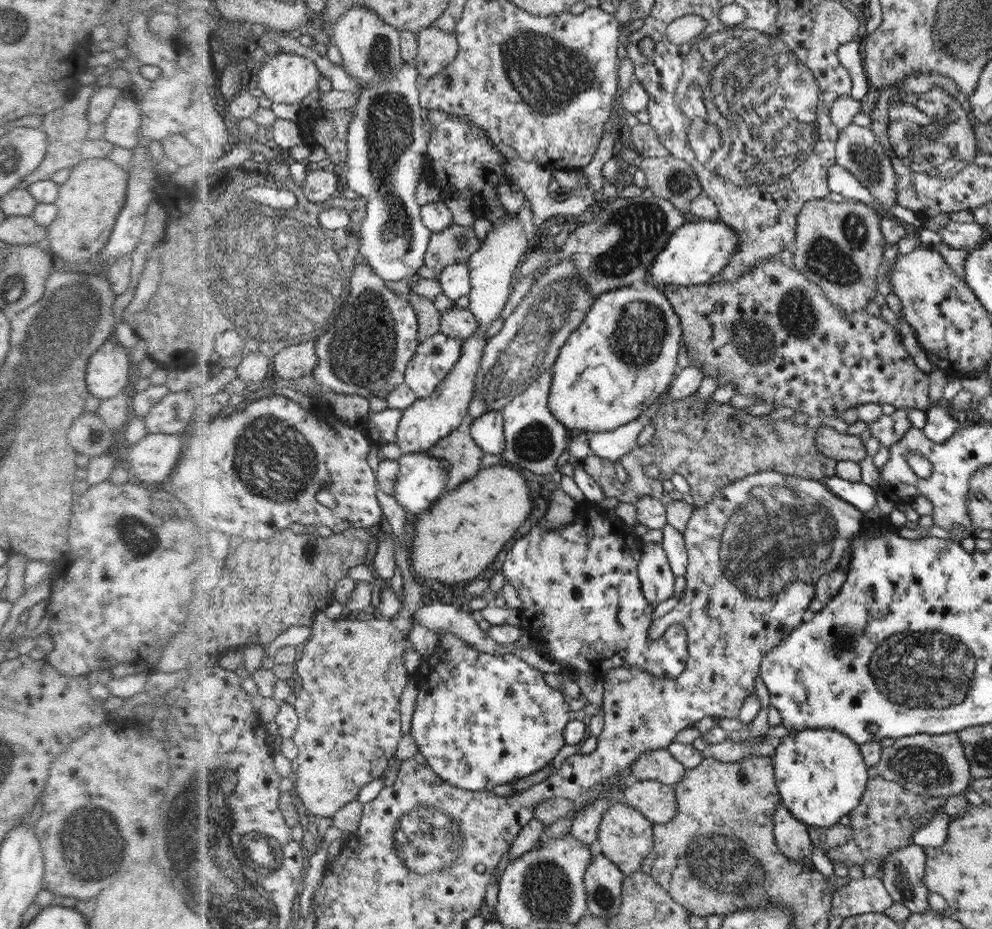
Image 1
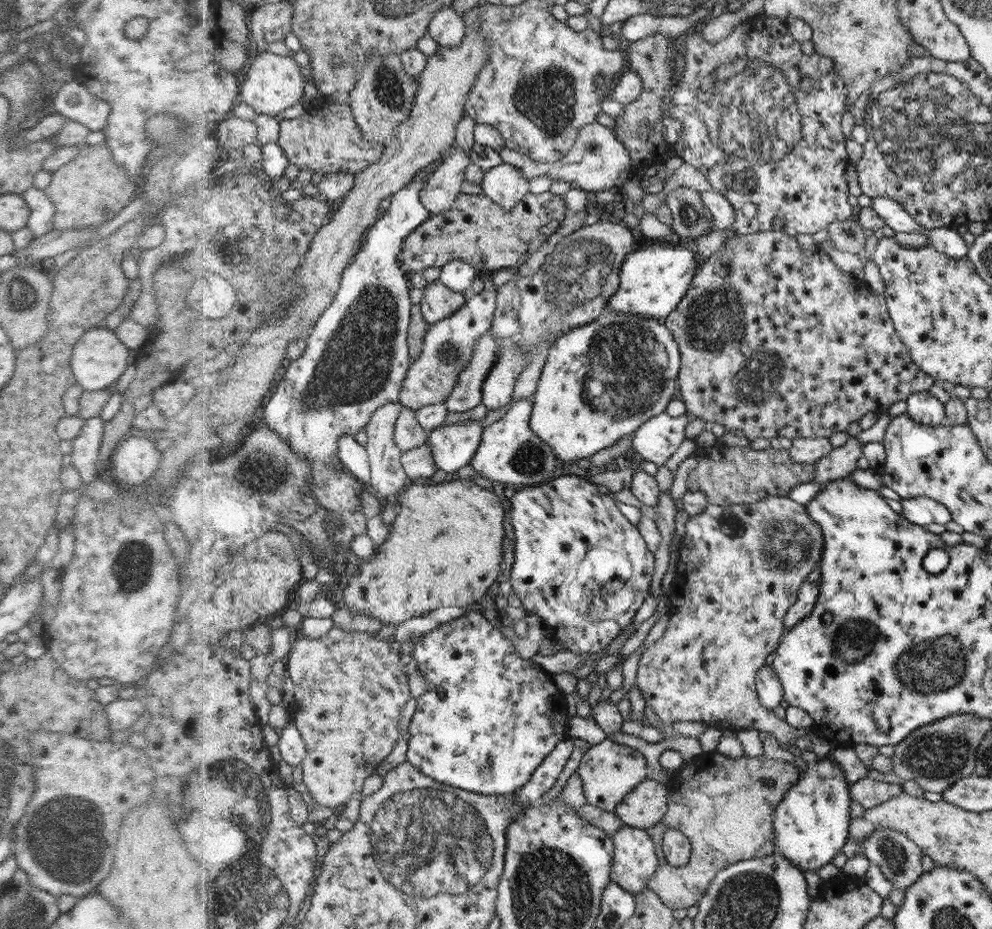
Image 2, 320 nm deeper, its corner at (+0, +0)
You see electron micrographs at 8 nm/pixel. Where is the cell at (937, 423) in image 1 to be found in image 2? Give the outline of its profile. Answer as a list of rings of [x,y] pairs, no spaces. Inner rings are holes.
[[[929,391],[910,395],[905,401],[908,416],[911,416],[915,421],[930,426],[942,424],[945,404],[932,396]]]

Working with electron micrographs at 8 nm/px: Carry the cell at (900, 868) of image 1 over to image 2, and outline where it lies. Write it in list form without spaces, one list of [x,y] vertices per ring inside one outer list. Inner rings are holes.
[[[890,827],[875,828],[861,846],[869,862],[880,867],[895,888],[906,890],[924,871],[922,849],[906,833]]]

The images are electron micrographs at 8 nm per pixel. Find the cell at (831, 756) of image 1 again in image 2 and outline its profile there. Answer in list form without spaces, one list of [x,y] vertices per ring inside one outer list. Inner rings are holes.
[[[830,756],[819,757],[802,772],[804,774],[798,783],[785,794],[773,815],[775,852],[784,853],[802,872],[816,872],[825,864],[832,863],[848,840],[849,824],[853,820],[848,811],[853,787],[847,783],[841,764],[831,760]]]

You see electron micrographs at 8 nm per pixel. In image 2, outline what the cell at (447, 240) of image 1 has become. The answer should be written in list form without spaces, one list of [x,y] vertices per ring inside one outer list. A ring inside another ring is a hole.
[[[550,191],[542,194],[528,192],[511,211],[500,208],[483,193],[460,193],[452,208],[444,214],[433,214],[426,224],[408,236],[402,264],[409,273],[422,272],[432,266],[442,269],[452,261],[467,262],[481,274],[502,268],[518,269],[556,232],[565,219],[565,212],[564,195],[558,196]]]

